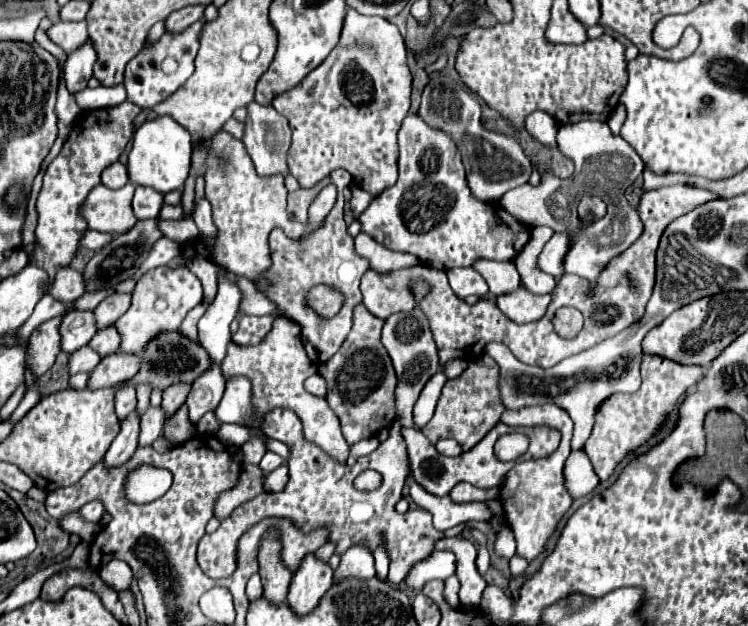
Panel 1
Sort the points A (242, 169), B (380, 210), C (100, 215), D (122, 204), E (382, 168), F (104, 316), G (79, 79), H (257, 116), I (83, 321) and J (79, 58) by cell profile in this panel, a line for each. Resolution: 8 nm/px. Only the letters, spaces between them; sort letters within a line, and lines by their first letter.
A
B
C D
E
F
G J
H
I

